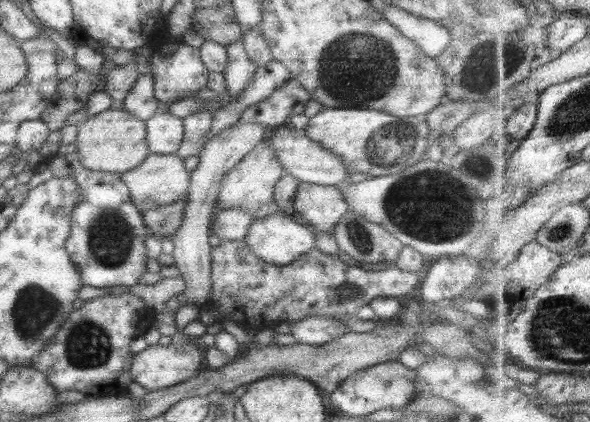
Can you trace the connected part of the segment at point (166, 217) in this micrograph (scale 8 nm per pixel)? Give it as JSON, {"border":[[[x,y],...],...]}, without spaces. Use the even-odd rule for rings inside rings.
{"border":[[[184,195],[184,198],[174,200],[167,207],[153,206],[152,209],[141,212],[143,224],[149,233],[157,238],[170,238],[182,221],[186,200]]]}

